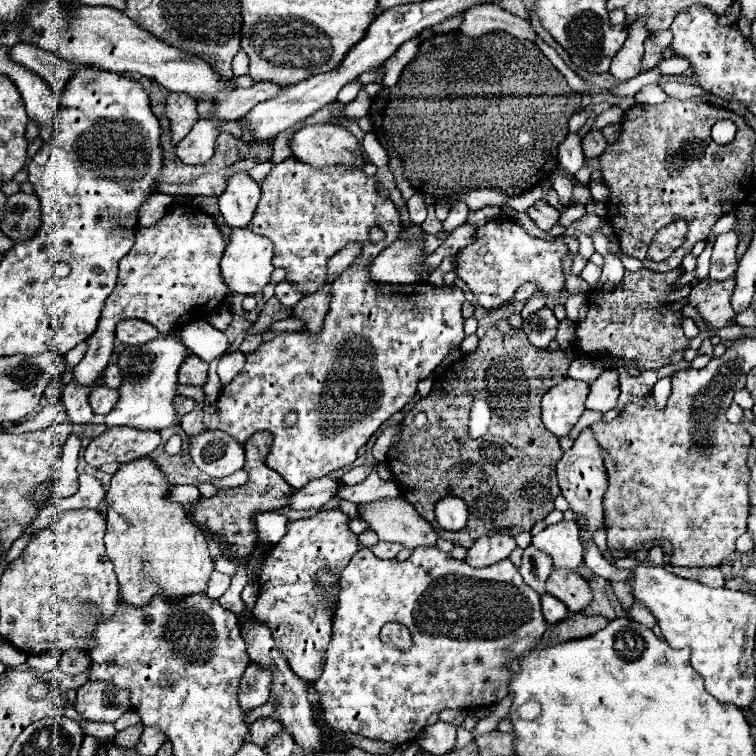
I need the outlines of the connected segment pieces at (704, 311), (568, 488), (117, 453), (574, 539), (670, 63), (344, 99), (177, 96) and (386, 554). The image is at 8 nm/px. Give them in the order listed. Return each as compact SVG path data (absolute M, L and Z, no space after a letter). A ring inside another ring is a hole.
M704 279L696 283L690 291L692 305L700 311L702 319L708 323L710 331L718 331L726 325L734 325L736 313L730 307L730 297L734 291L734 279L712 281Z
M584 429L578 435L574 447L564 453L562 461L556 467L556 473L558 473L562 495L566 497L566 501L570 503L570 509L576 515L586 517L586 521L588 521L586 537L592 537L592 533L598 531L602 521L604 521L602 499L604 499L606 487L608 487L608 473L606 473L606 467L604 467L604 449L594 441L594 435L592 435L590 429Z
M116 427L92 439L84 451L84 459L90 467L98 469L100 465L110 461L128 463L148 457L158 445L160 445L160 433Z
M560 521L532 537L532 545L552 557L552 569L572 569L582 565L582 545L574 521Z
M684 57L680 59L666 59L658 65L658 69L662 69L662 75L682 75L688 71L688 61Z
M358 79L356 81L350 81L348 85L344 85L344 89L342 89L342 93L338 93L338 101L340 103L350 103L350 101L354 101L354 97L358 95L358 91L360 91L360 83L358 83Z
M170 93L166 99L166 117L170 119L172 143L178 143L194 127L200 115L196 111L196 101L192 101L188 93Z
M378 541L374 547L372 547L372 553L380 559L394 559L404 547L402 545L396 545L396 543L386 543L386 541Z

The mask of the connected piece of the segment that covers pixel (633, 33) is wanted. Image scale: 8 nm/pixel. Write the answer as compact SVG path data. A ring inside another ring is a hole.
M630 25L628 39L626 39L624 47L612 59L612 65L608 71L616 81L628 81L628 79L640 75L642 71L646 71L646 69L642 69L646 37L648 37L648 31L644 29L644 25Z

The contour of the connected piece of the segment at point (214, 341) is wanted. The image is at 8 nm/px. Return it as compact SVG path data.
M192 321L184 325L180 339L192 353L196 353L206 363L218 359L228 351L226 335L206 321Z

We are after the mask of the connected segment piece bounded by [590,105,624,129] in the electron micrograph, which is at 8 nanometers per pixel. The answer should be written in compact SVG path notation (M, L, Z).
M613 105L609 109L602 111L596 119L594 119L594 125L590 129L602 129L606 125L612 125L612 123L620 123L622 121L622 115L624 111L618 106Z

